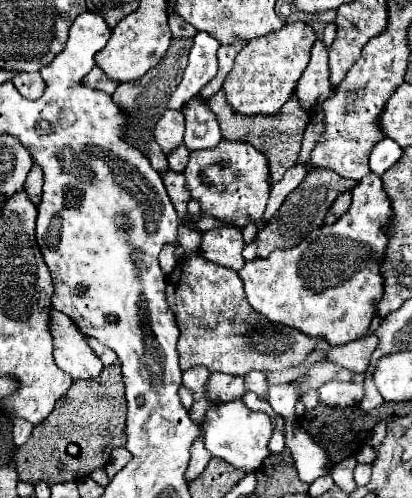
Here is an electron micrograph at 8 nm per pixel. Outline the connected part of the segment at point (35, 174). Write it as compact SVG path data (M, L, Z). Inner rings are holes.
M34 165L28 173L28 179L26 179L26 185L24 185L24 191L26 195L30 197L30 201L34 205L38 205L38 201L42 199L42 171L38 165Z

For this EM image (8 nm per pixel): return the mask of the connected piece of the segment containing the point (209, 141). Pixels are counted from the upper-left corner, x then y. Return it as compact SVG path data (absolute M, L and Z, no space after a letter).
M200 95L192 97L184 107L182 113L186 117L186 135L184 135L184 145L194 151L194 149L208 149L216 147L222 139L218 121L214 113L210 113L206 99Z

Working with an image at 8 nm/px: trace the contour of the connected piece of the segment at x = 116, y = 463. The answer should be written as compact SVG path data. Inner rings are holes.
M122 447L114 449L114 451L110 453L110 465L106 465L108 477L114 477L130 459L132 459L132 453L128 453L126 449L122 449Z

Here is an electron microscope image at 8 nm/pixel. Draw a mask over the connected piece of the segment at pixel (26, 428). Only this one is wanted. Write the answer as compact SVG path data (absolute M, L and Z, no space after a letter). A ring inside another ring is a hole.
M16 419L14 421L14 427L12 427L12 437L14 437L14 445L16 447L20 447L20 445L24 445L28 439L30 439L30 435L32 435L32 423L28 423L26 419Z

